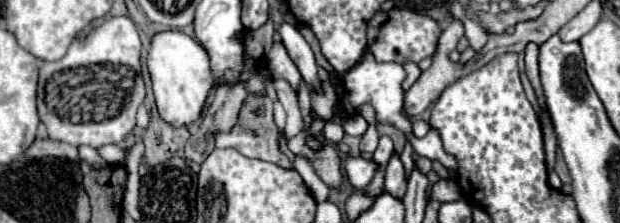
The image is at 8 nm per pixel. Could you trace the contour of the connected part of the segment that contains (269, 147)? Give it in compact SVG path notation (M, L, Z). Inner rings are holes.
M248 97L248 101L244 103L244 107L240 111L238 125L228 135L224 135L224 133L214 135L216 147L232 147L232 149L240 151L244 157L270 161L270 163L276 163L282 169L292 169L290 159L284 153L278 151L276 137L278 137L278 131L276 131L276 125L274 125L274 111L272 111L272 99L270 97L262 97L262 99Z

